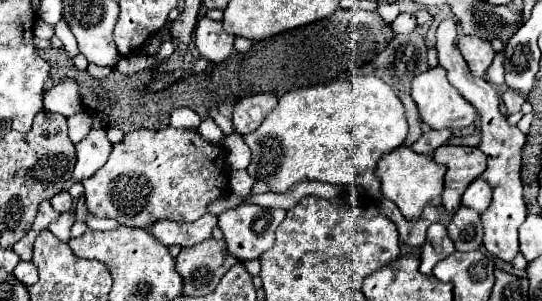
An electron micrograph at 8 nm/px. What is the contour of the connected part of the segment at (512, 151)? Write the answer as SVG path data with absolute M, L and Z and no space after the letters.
M446 19L438 25L436 29L436 41L438 41L438 61L440 65L448 71L448 81L458 89L458 93L470 101L470 105L476 109L478 119L480 119L480 143L478 149L486 155L486 171L484 179L492 187L492 203L482 213L482 225L484 225L484 247L488 253L502 261L512 261L514 255L518 253L518 227L526 219L526 201L522 195L522 179L520 179L520 169L522 169L522 145L524 145L524 133L518 127L510 127L506 117L500 113L500 95L498 91L484 79L478 79L470 73L468 63L460 57L460 51L456 47L456 21Z

